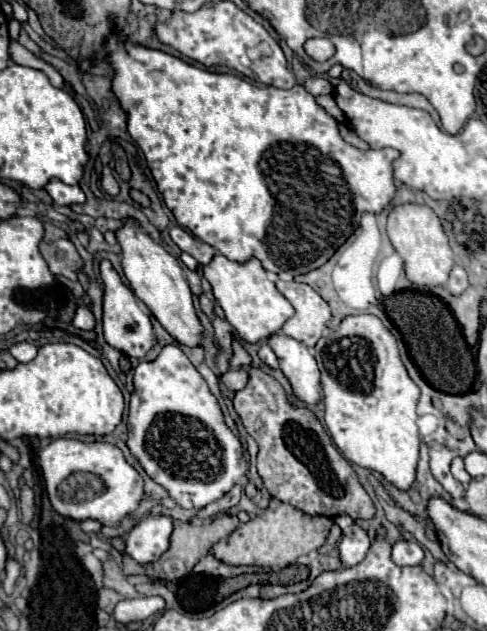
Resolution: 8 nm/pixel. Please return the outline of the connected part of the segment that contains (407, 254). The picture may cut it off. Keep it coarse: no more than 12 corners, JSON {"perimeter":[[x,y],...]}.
{"perimeter":[[395,206],[387,234],[409,282],[447,284],[453,252],[429,206]]}

